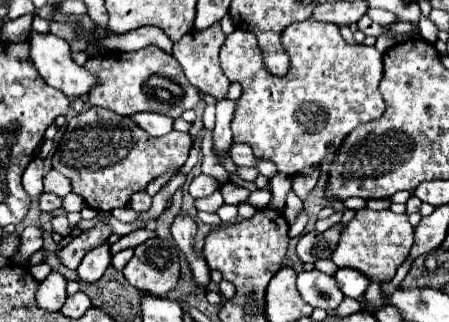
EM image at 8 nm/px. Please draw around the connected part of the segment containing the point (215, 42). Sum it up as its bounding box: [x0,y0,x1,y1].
[173,25,229,100]

